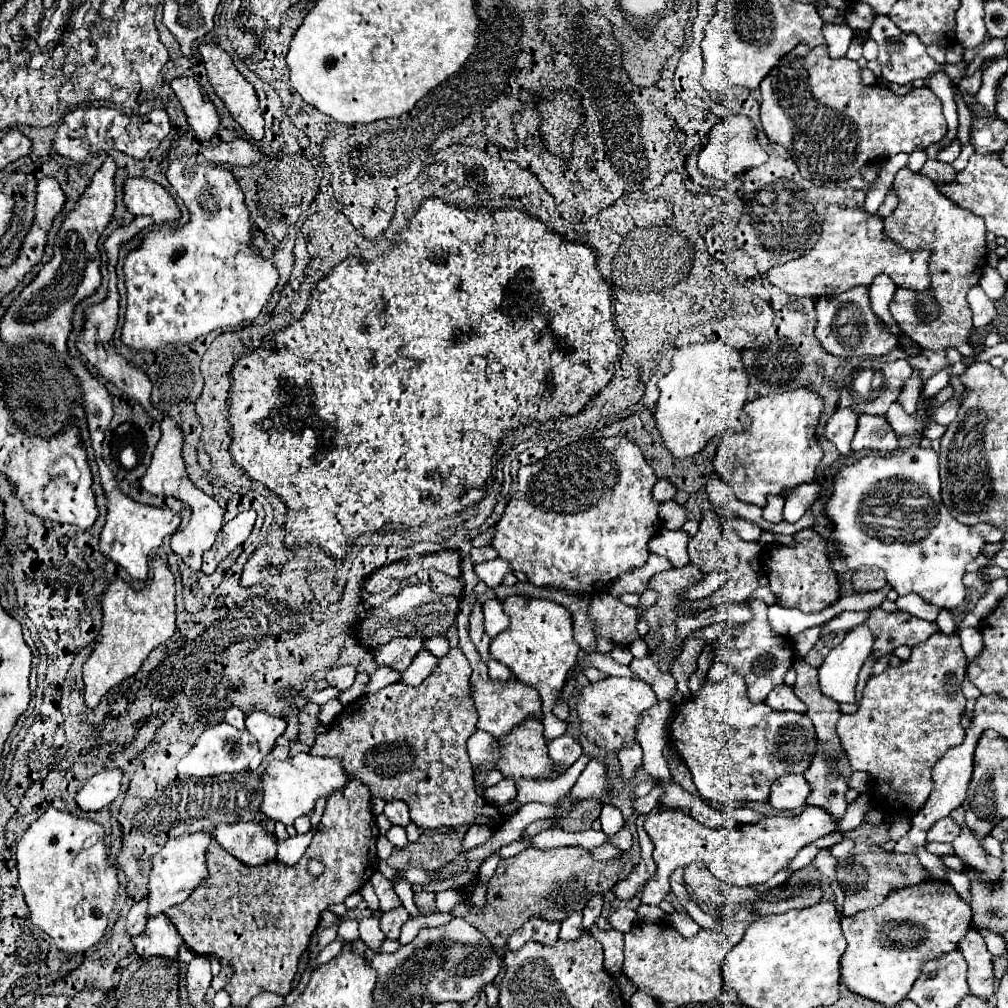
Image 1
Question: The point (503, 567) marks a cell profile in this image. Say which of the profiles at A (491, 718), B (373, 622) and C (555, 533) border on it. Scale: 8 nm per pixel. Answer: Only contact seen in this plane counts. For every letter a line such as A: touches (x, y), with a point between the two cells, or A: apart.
A: touches (486, 584)
B: apart
C: touches (507, 561)

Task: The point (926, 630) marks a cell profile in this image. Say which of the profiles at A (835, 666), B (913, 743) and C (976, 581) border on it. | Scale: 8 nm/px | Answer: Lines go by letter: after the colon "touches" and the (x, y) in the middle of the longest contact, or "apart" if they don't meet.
A: touches (872, 634)
B: touches (926, 639)
C: apart

